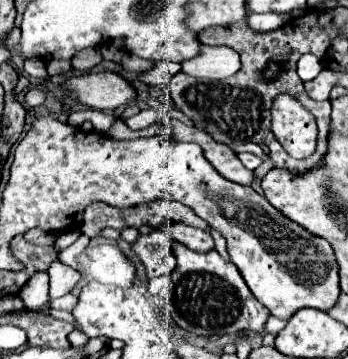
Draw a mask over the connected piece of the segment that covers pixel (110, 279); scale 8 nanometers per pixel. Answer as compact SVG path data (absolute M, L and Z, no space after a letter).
M116 244L88 246L86 252L80 254L80 268L86 284L96 281L130 288L136 277L134 264L126 260Z

